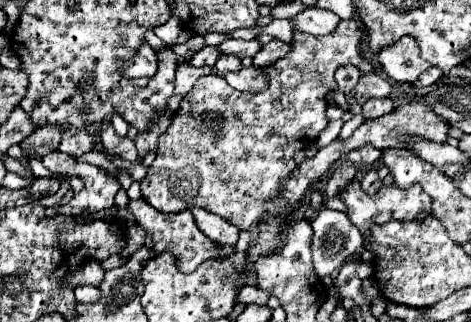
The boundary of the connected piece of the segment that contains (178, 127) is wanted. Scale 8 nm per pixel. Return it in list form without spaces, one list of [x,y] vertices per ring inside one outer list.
[[[354,18],[341,20],[330,36],[294,32],[290,52],[274,64],[262,68],[262,74],[268,78],[268,88],[258,94],[232,90],[218,74],[198,78],[194,88],[184,96],[170,128],[160,136],[156,160],[148,168],[146,178],[140,182],[144,200],[162,212],[204,208],[222,216],[240,230],[256,228],[266,216],[266,202],[278,198],[282,184],[296,170],[294,154],[310,146],[326,128],[326,96],[336,88],[334,72],[348,64],[356,66],[362,74],[374,72],[372,62],[366,60],[360,50],[362,36],[364,32]]]

